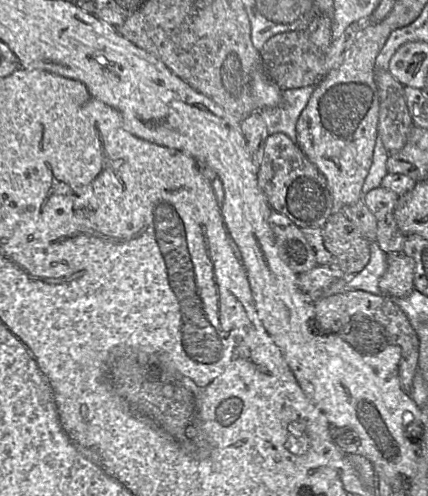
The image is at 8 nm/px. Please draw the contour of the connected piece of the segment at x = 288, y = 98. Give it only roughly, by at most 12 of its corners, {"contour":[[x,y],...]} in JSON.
{"contour":[[315,86],[286,89],[258,110],[269,134],[296,140],[296,124]]}

